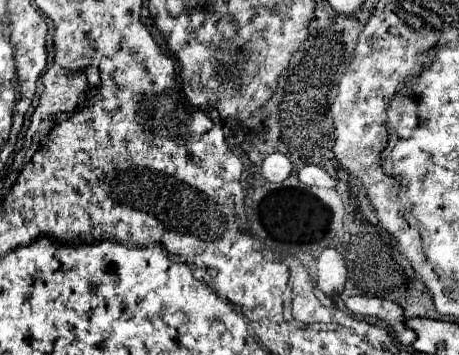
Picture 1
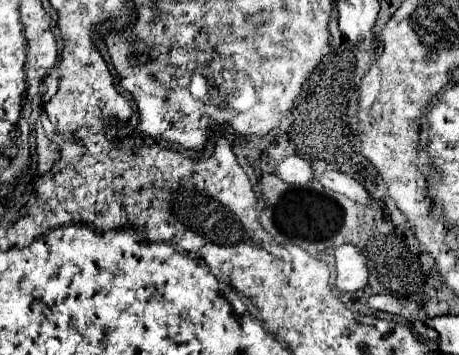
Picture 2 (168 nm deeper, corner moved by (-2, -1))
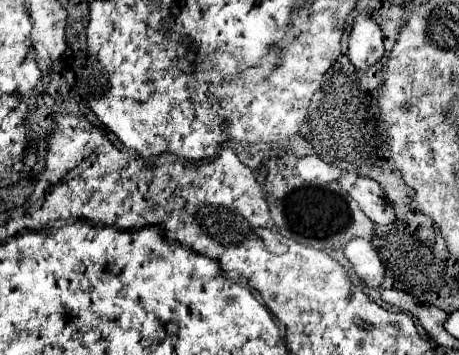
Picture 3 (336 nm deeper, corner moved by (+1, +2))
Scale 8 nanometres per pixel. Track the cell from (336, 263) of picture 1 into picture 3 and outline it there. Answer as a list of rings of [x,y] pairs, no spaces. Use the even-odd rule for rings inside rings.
[[[352,239],[344,247],[344,255],[350,259],[354,275],[362,279],[366,287],[380,287],[384,283],[384,263],[370,241]]]

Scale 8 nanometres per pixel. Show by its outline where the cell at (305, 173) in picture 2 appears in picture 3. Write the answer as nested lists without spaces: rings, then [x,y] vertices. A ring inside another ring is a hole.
[[[302,157],[296,163],[296,173],[306,181],[322,181],[322,183],[338,181],[338,177],[342,175],[342,171],[336,165],[326,163],[320,157]]]

